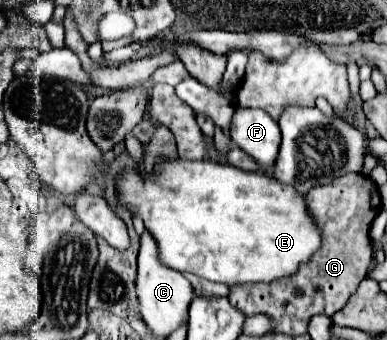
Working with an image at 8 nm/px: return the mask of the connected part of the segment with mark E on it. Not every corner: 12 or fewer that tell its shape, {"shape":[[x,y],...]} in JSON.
{"shape":[[177,157],[121,169],[161,263],[241,285],[321,245],[303,195]]}

